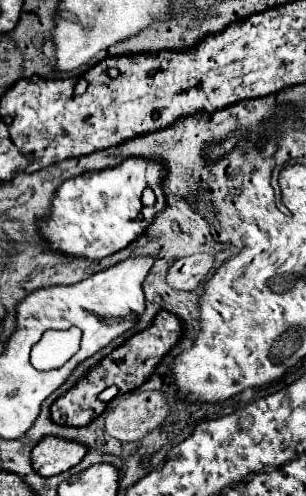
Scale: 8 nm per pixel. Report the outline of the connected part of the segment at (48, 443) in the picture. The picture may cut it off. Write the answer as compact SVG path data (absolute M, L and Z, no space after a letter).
M44 437L32 449L32 467L44 477L58 475L78 465L86 453L88 447L76 445L76 441L68 441L62 437Z

